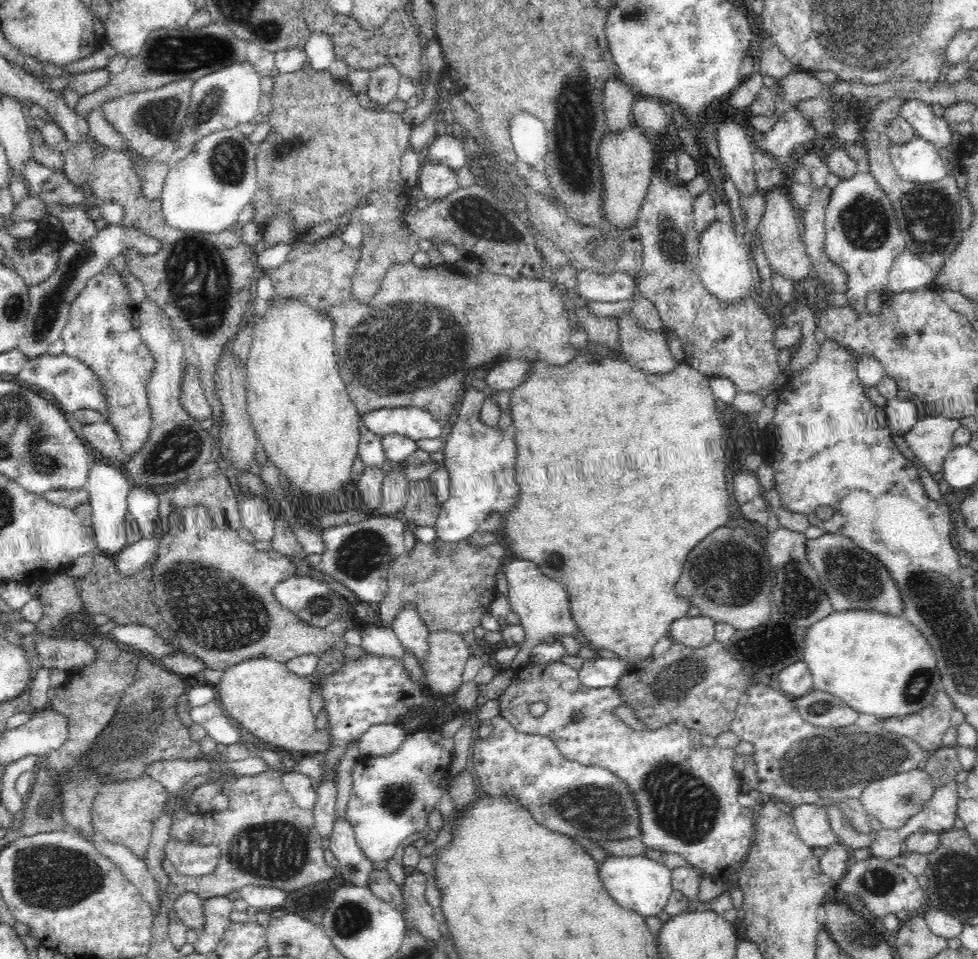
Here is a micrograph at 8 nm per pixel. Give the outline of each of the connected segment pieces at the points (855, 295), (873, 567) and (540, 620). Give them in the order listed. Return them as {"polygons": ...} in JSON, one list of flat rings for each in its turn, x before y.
{"polygons":[[[857,172,852,178,840,179,830,190,825,208,824,248,830,262,846,272,848,303,854,307,866,306,868,292,887,295,890,268,906,250,906,243,895,217,895,209,874,175]],[[824,533,817,539,806,542,807,561,822,579,824,591,828,595,834,610,850,609,872,610,898,617,903,614,903,596,898,582,890,570,866,550,862,550,851,538]],[[524,559,512,560,505,565,505,575,508,582,508,601,512,610,518,614,520,625,523,626,526,639,521,644,518,654,510,664,499,666,496,670,511,670,512,672,520,667,526,666,530,657,530,650,545,640,553,640,555,636,570,636,579,640,580,634,577,634,572,614,568,608,568,596,564,594,564,590,560,590,560,586,556,586,556,582,548,582,548,578,544,578,544,574,540,574,540,570,536,568,534,562,526,562]]]}

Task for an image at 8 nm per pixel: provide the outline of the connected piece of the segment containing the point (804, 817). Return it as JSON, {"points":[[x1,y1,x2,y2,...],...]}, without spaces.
{"points":[[799,804,793,807,793,817,799,838,806,847,828,849,837,843,824,804]]}

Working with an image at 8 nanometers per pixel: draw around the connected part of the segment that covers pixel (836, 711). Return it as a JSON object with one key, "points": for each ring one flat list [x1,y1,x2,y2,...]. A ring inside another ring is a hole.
{"points":[[805,694,794,698,793,702,801,717,818,727,836,729,852,725,858,720,859,714,834,696,829,702,818,702,816,696],[808,700,812,700,812,702,808,702]]}

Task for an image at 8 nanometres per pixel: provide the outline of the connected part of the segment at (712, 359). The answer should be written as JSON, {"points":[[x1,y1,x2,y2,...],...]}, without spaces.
{"points":[[658,174,649,183,650,188,645,192,635,224,643,244,643,263,636,276,636,291,656,305,663,326,674,329,676,336,680,337,680,342,684,345,684,363,688,366,710,378,732,380,738,392,756,393,768,388,781,372,778,364,780,349,774,345,774,330,778,328,776,320,769,316,760,304,756,304,750,295,732,306,727,306,708,292,697,276,699,234,694,228,695,196,686,190,684,184,668,186,658,178]]}

